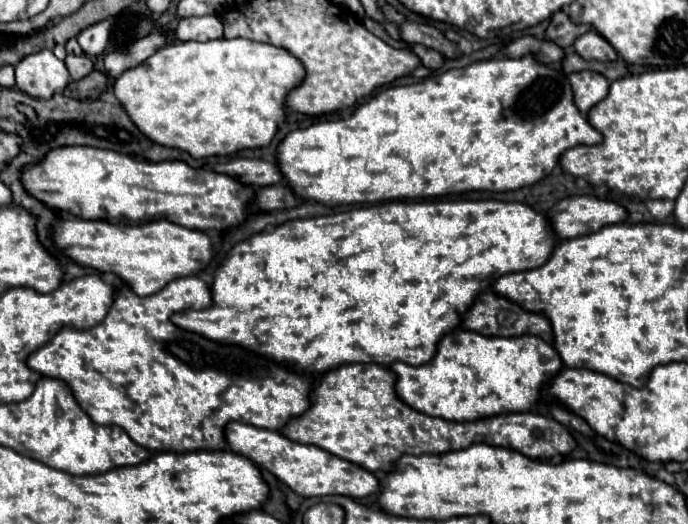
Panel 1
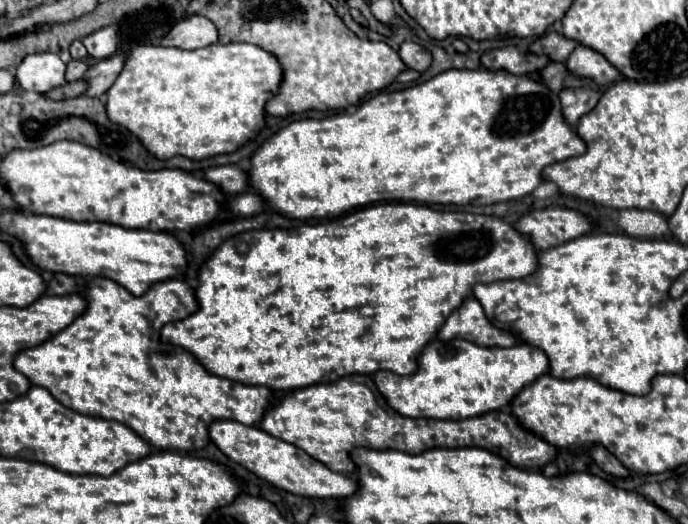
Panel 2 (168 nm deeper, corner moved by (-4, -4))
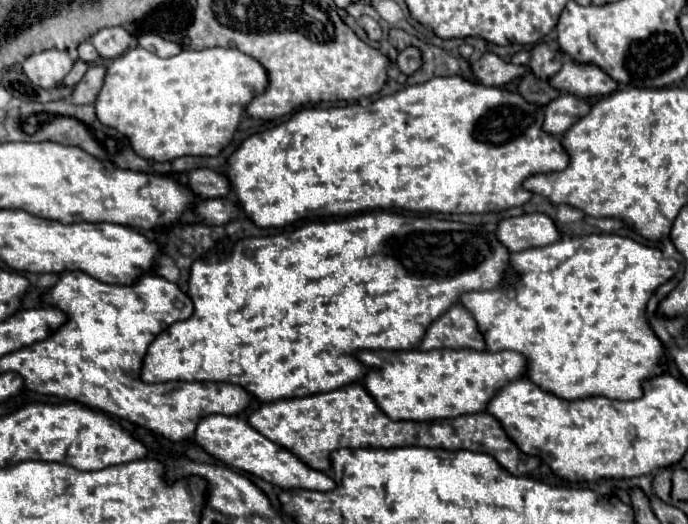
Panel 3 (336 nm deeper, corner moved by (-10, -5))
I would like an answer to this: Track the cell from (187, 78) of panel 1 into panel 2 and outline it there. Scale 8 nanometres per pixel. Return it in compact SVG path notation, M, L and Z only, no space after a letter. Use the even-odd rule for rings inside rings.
M214 43L214 45L208 45L204 49L194 49L194 51L184 51L184 49L176 49L176 47L160 47L160 45L138 45L134 47L130 53L128 53L128 61L120 73L120 77L116 79L116 83L108 89L108 99L106 99L106 109L108 109L108 117L126 127L128 131L132 131L136 137L140 137L142 145L152 153L156 155L158 159L170 159L174 155L184 155L188 159L194 159L194 161L202 161L202 159L208 159L208 157L214 157L214 155L224 155L224 153L234 153L236 149L240 149L244 143L256 139L256 135L266 127L266 103L278 93L280 89L280 83L282 83L282 65L280 61L276 59L276 55L272 55L270 51L258 47L258 45L252 45L252 43L228 43L228 45L222 45L222 43Z

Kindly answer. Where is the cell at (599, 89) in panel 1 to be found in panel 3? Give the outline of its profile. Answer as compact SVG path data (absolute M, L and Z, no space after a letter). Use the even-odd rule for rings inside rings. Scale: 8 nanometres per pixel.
M562 94L544 106L542 130L554 138L560 138L582 114L590 110L590 104L578 96Z

